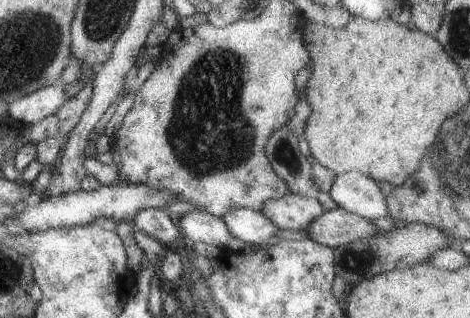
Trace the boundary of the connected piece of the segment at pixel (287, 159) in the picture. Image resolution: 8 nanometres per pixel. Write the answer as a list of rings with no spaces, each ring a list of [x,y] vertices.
[[[279,127],[266,140],[264,153],[276,177],[288,185],[286,194],[315,197],[318,192],[312,183],[311,165],[298,150],[298,139],[288,127]]]

